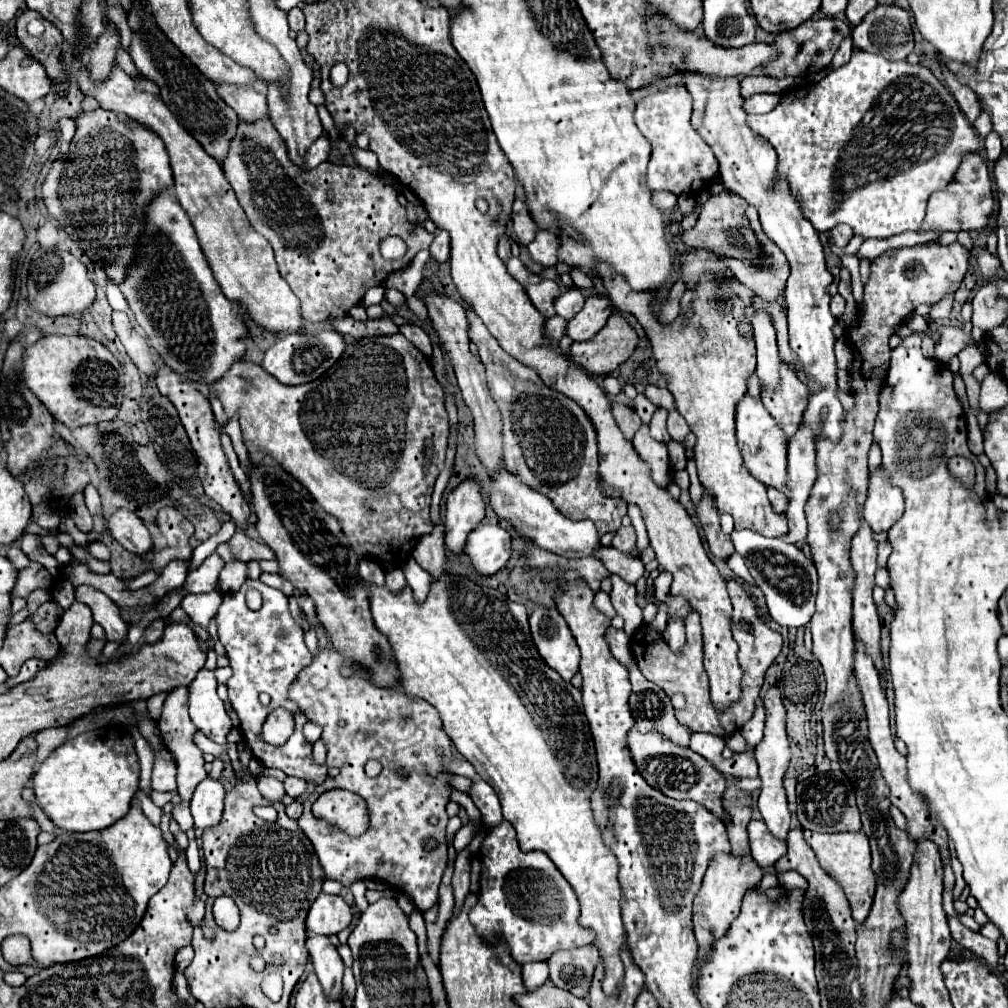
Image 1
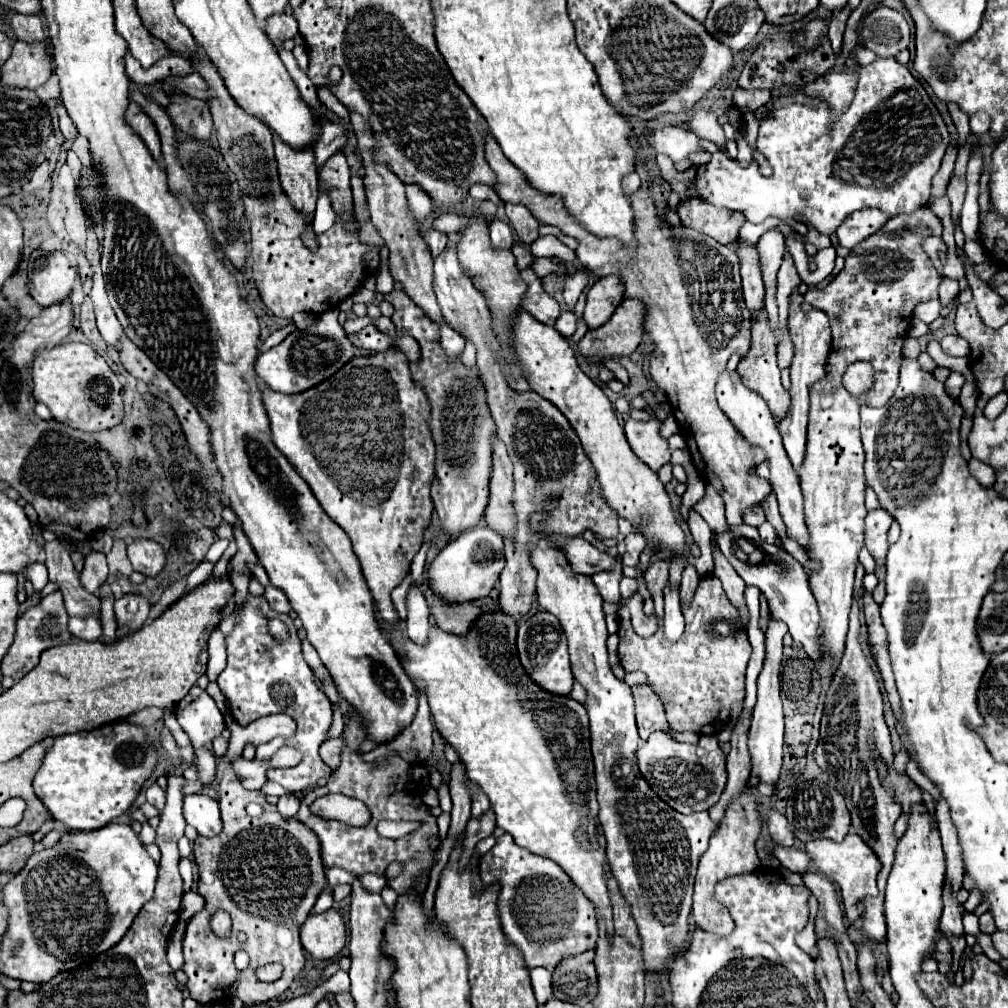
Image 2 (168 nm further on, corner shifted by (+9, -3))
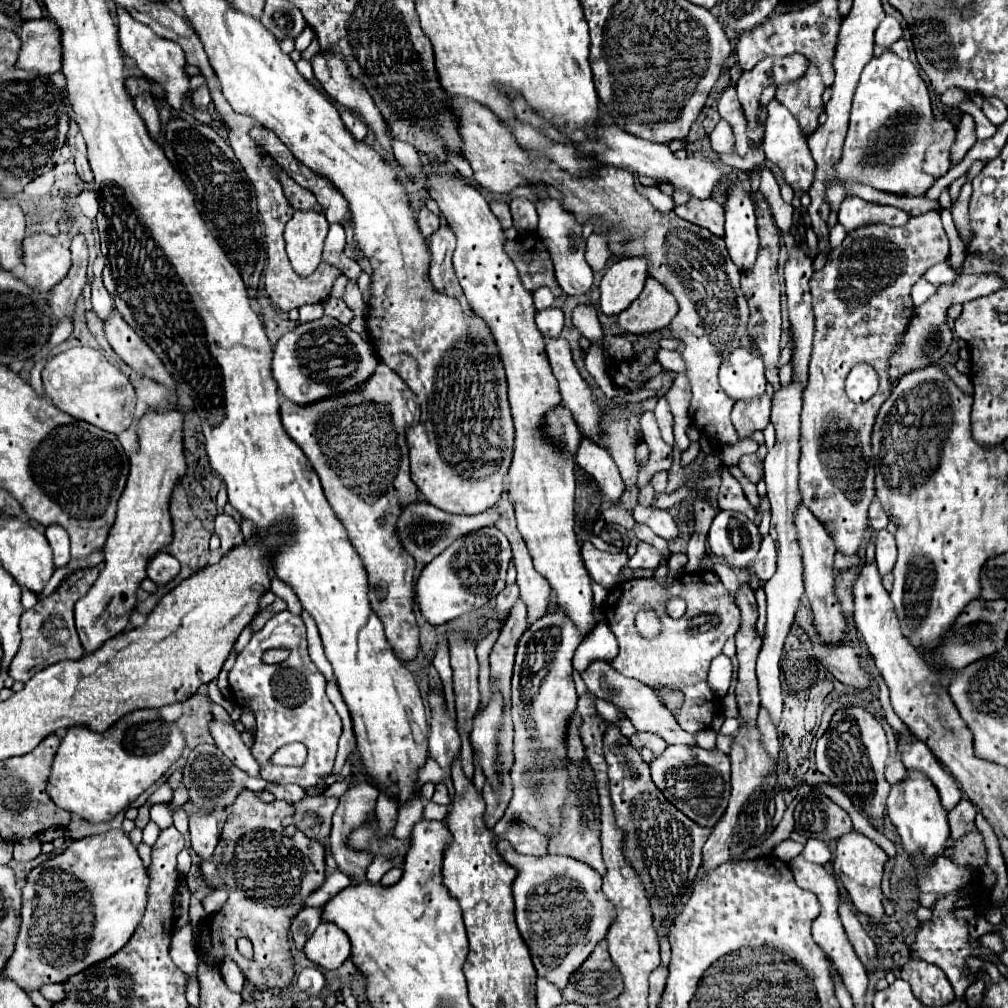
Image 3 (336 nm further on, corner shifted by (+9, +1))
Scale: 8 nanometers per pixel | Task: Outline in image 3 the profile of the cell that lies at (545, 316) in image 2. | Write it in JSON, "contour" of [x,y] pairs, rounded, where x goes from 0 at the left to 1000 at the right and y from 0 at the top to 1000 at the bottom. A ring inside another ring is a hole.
{"contour":[[[541,306],[531,312],[531,321],[539,333],[555,333],[559,325],[559,310],[555,306]]]}

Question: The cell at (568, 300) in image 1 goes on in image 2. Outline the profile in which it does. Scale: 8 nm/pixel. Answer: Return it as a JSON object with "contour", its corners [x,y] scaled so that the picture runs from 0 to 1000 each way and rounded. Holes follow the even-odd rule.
{"contour":[[[570,270],[570,272],[563,272],[561,274],[561,286],[559,286],[559,296],[561,296],[561,302],[564,306],[570,304],[574,292],[580,288],[580,284],[584,282],[584,276],[580,270]]]}

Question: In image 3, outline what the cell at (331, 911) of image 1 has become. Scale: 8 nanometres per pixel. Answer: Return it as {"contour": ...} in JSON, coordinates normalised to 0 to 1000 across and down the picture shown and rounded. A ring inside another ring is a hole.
{"contour":[[[318,915],[303,937],[303,948],[322,962],[336,960],[348,946],[346,929],[330,915]]]}

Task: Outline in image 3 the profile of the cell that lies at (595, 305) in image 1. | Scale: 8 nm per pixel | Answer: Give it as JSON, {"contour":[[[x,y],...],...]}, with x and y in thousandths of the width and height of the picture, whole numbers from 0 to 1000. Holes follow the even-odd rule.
{"contour":[[[618,256],[600,268],[594,282],[594,308],[600,313],[610,313],[618,310],[626,298],[632,296],[640,282],[640,258]]]}

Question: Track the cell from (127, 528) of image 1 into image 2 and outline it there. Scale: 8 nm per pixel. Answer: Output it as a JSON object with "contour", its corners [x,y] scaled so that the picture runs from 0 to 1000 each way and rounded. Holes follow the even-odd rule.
{"contour":[[[136,534],[136,538],[130,538],[130,542],[126,542],[126,552],[136,567],[150,573],[164,563],[164,546],[152,536]]]}

